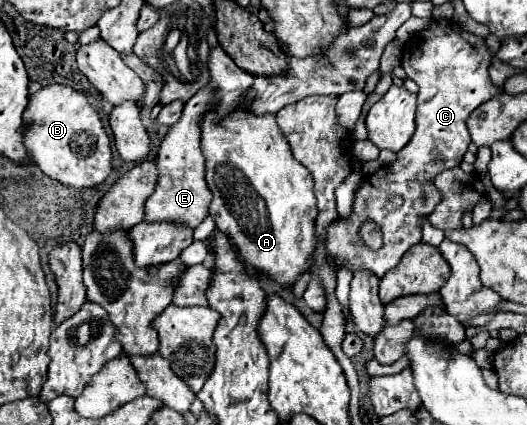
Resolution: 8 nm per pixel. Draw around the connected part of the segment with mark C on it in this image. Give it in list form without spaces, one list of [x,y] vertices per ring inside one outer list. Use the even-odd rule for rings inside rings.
[[[432,21],[426,31],[412,35],[402,49],[402,69],[408,79],[418,85],[418,109],[416,109],[416,133],[410,143],[396,153],[396,161],[380,167],[374,175],[366,177],[356,193],[354,211],[348,221],[338,219],[330,227],[326,249],[336,265],[348,265],[352,271],[366,267],[382,277],[396,267],[402,255],[420,241],[420,217],[434,211],[440,195],[434,187],[434,177],[444,169],[460,165],[462,155],[470,143],[466,127],[468,115],[492,99],[500,91],[488,77],[492,51],[484,37],[464,31],[454,21]],[[372,219],[384,233],[384,245],[378,251],[370,251],[360,241],[358,229],[362,221]]]

